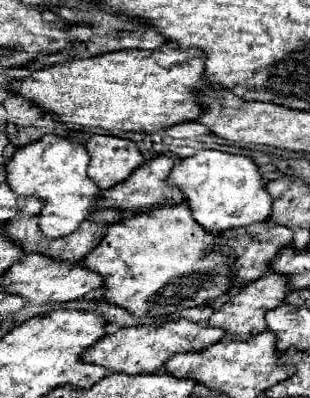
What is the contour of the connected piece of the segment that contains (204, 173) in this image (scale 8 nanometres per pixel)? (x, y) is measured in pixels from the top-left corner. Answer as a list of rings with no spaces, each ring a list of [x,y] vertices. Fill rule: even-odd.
[[[199,150],[191,158],[183,158],[169,176],[171,184],[179,186],[193,210],[193,218],[209,232],[249,226],[269,216],[273,196],[267,192],[267,182],[251,156],[229,154],[219,150]]]

